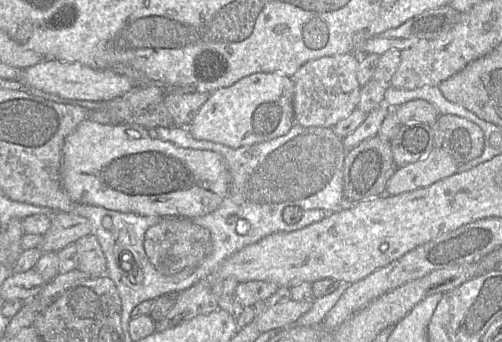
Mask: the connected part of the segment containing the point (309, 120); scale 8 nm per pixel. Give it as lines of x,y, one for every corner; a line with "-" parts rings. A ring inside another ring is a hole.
355,54
322,57
306,62
290,77
294,84
293,109
296,124
332,128
357,108
361,90
357,80
360,58

